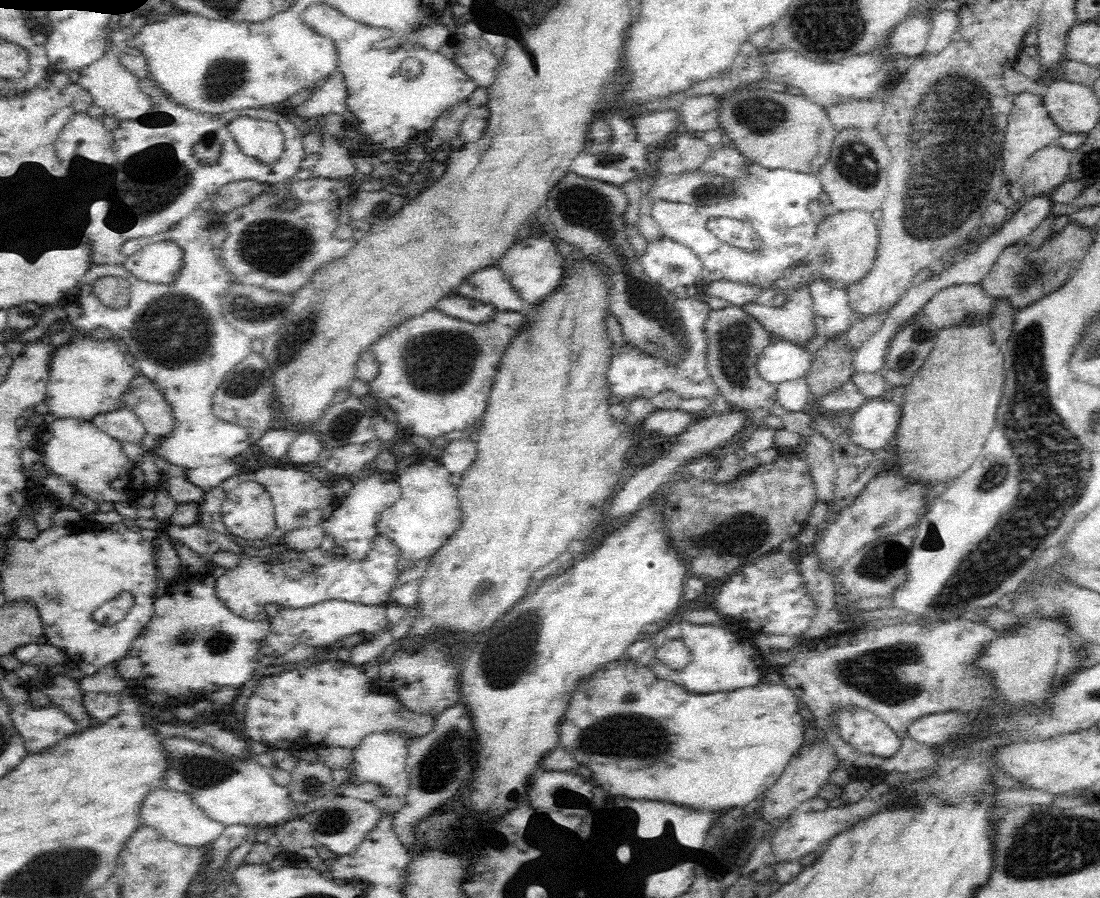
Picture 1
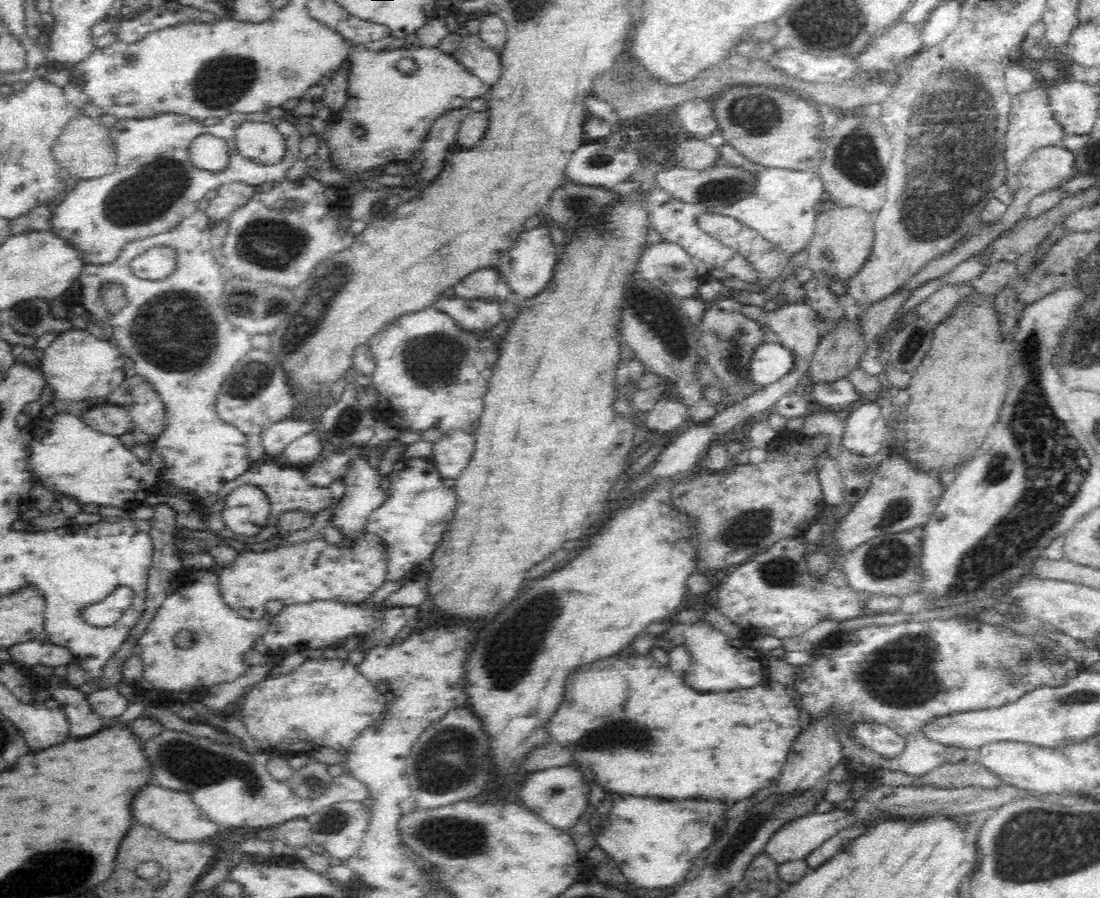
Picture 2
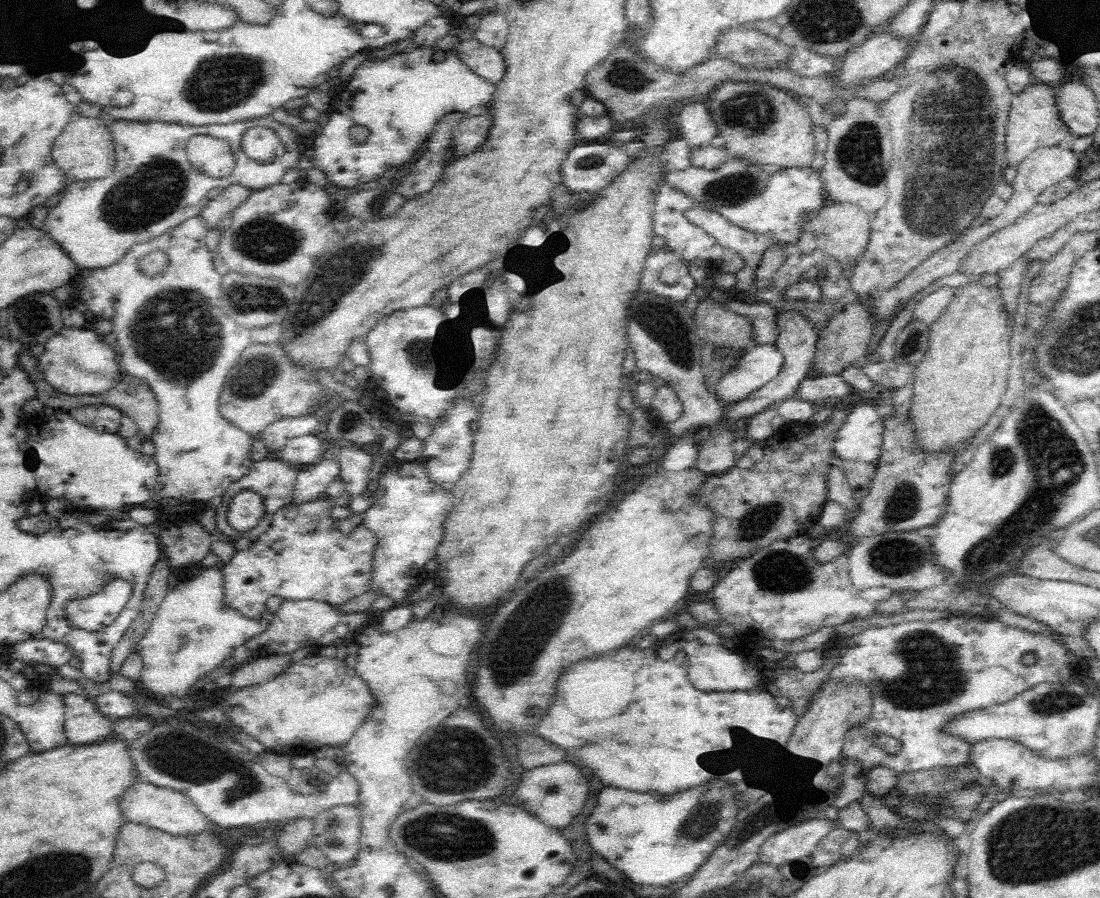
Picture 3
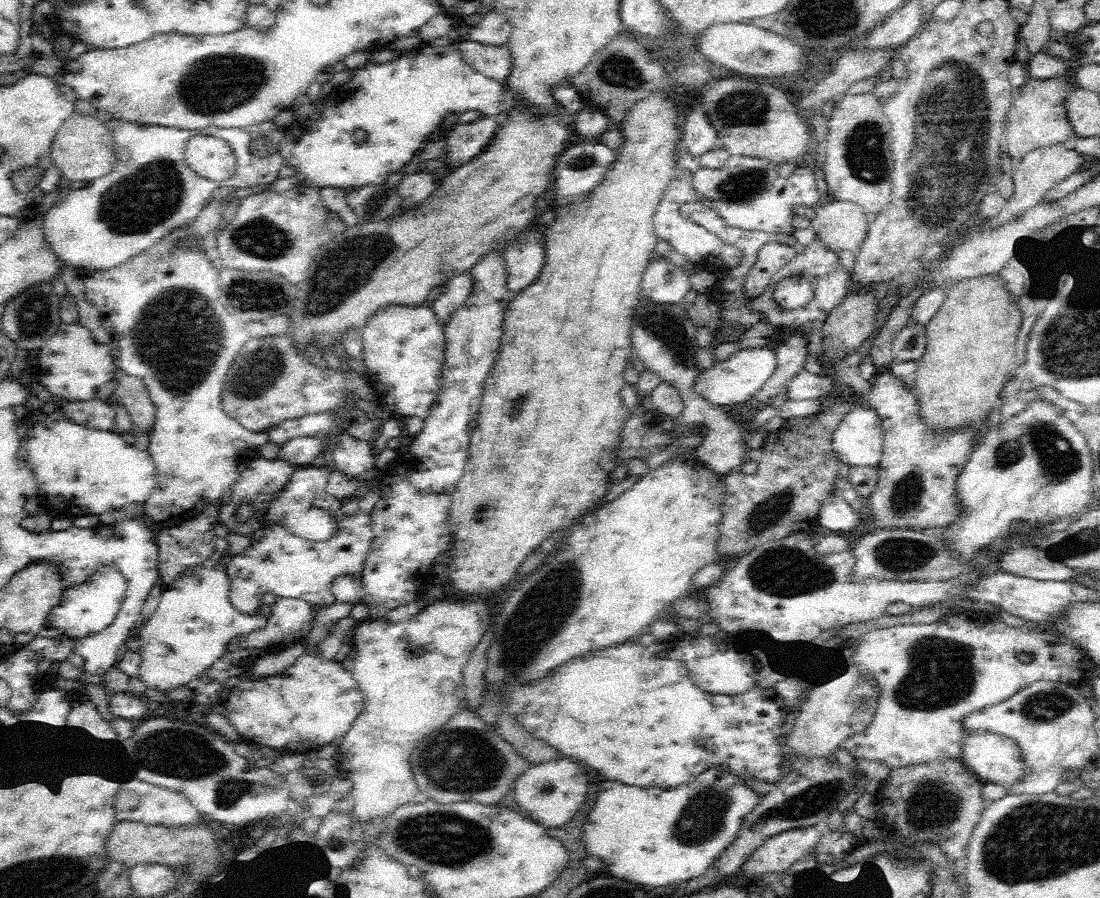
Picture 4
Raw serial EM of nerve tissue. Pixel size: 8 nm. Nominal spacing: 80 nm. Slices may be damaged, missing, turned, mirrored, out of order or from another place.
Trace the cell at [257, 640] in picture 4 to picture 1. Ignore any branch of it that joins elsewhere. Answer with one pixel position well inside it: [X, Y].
[326, 623]

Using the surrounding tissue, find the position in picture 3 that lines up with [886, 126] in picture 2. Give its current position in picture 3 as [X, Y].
[886, 126]

